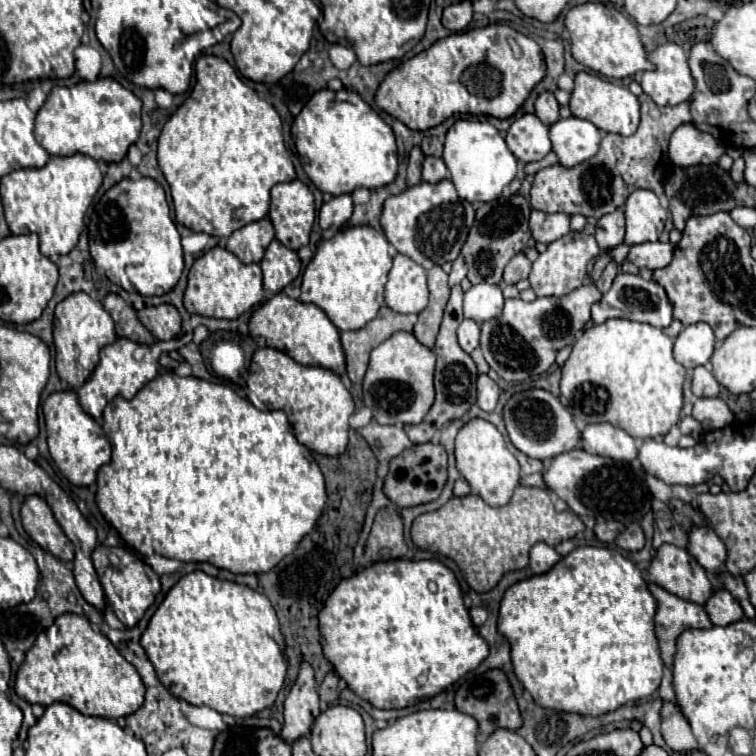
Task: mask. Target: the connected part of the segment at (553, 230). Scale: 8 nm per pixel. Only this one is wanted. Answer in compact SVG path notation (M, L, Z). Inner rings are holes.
M531 210L529 230L531 230L531 234L537 242L551 244L551 242L559 240L561 236L565 236L571 230L569 228L569 216L565 216L563 212L547 214L547 212Z

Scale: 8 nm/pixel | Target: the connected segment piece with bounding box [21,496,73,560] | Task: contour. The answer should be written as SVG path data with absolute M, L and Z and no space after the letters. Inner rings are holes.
M27 496L21 506L21 520L25 532L59 560L73 560L73 544L57 524L49 504L41 496Z

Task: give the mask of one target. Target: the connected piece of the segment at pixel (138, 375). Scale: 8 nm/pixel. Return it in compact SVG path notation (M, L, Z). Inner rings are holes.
M185 333L173 340L163 342L156 340L153 344L153 350L143 358L143 362L137 362L133 358L133 350L137 348L137 342L133 340L125 340L125 338L117 338L113 344L107 344L101 348L99 352L99 364L97 368L93 370L93 374L89 376L89 380L77 388L77 396L79 396L79 404L83 406L83 410L93 416L97 422L101 422L101 414L103 414L103 408L107 406L109 400L113 400L115 396L123 396L123 398L133 398L149 380L153 380L157 376L157 370L159 370L159 356L161 352L170 352L178 350L184 345L189 344L193 339L192 333Z

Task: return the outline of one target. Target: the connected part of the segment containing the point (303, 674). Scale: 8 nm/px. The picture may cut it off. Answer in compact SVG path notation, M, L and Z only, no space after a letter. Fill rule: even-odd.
M299 662L297 680L285 700L285 724L281 738L289 744L299 736L309 734L313 720L319 716L319 694L315 682L315 670L309 662Z

